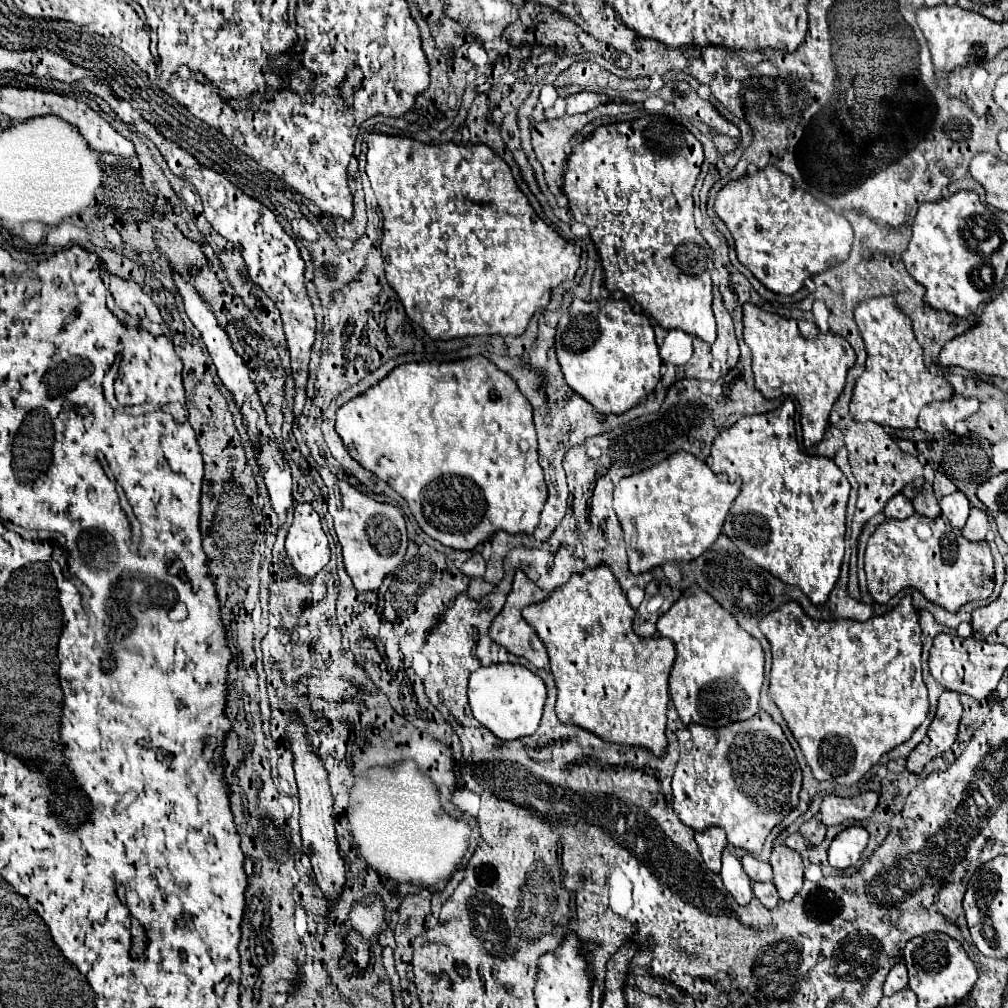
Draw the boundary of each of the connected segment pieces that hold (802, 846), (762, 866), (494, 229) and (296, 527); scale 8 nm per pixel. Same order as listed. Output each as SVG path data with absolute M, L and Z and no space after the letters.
M792 833L792 835L786 839L786 845L788 845L790 849L796 849L798 853L802 853L802 851L806 851L806 849L810 847L810 843L808 843L800 833Z
M752 855L742 857L742 867L752 881L772 881L772 877L774 877L772 875L772 865L766 863L766 861L760 861Z
M368 133L368 153L366 153L366 173L370 179L370 185L376 193L378 205L384 215L384 225L382 225L382 257L386 265L386 279L390 287L398 293L406 315L416 321L432 339L454 339L454 337L466 337L466 335L522 335L530 317L540 309L548 305L550 299L550 289L556 287L558 283L572 279L578 261L580 261L580 247L576 243L564 241L552 227L548 227L532 209L528 203L526 195L520 191L518 183L512 177L512 171L508 163L494 153L488 145L478 143L478 145L456 145L452 141L438 143L438 145L428 145L410 137L398 137L398 135L386 135L386 133Z
M298 503L294 507L294 521L286 537L286 555L292 561L292 567L306 577L314 577L330 561L326 533L310 503Z

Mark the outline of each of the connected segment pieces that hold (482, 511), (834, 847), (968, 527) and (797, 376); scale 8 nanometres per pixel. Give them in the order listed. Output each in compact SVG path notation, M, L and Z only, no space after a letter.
M470 357L470 359L450 361L450 363L424 361L424 363L398 365L380 383L376 383L374 387L370 387L364 393L360 393L358 397L350 399L348 403L344 403L338 409L338 413L336 413L336 433L342 437L344 447L348 449L348 453L364 469L372 471L376 477L386 481L398 495L402 495L406 499L412 515L416 517L416 521L420 525L420 529L428 537L440 541L446 547L470 551L476 545L480 545L484 541L490 541L490 537L496 531L508 531L508 533L514 533L514 535L518 535L518 533L532 535L534 529L540 523L540 513L542 513L542 507L546 503L548 489L546 489L544 471L538 463L538 453L536 453L538 445L536 445L536 431L534 431L534 423L532 423L532 407L530 407L530 403L526 403L526 399L518 391L516 383L506 373L502 373L492 361L488 361L486 357Z
M850 825L838 833L828 849L828 863L834 869L854 867L868 845L868 831L862 825Z
M972 507L970 517L968 517L966 525L962 527L964 537L970 539L970 541L982 541L986 537L988 529L990 529L990 525L988 525L986 513L982 509L978 509L978 507Z
M752 303L744 305L744 341L752 351L752 371L756 377L756 387L762 391L762 395L766 399L770 399L772 395L788 395L790 399L794 399L800 405L804 445L812 447L812 445L820 443L820 439L824 437L826 425L828 425L830 409L844 389L846 373L856 363L856 353L850 347L850 343L836 333L820 333L816 323L788 321L788 319L768 313Z

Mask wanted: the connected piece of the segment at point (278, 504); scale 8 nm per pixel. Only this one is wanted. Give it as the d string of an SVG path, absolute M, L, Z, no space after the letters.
M262 443L258 451L258 463L260 463L260 473L268 487L268 497L274 513L278 517L286 517L288 509L292 507L292 495L290 495L292 475L284 455L278 449L272 449L270 445Z

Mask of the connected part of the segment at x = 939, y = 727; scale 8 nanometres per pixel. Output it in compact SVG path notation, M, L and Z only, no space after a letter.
M944 691L938 699L936 717L922 739L922 743L910 753L906 767L912 773L920 773L928 761L936 755L948 751L958 735L958 723L962 719L962 703L960 695L954 691Z

